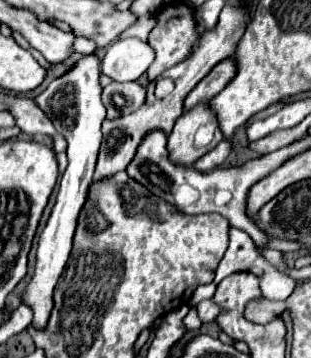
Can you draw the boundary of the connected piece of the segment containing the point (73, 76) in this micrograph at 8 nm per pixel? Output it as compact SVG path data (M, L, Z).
M97 53L83 55L65 75L51 81L47 89L35 99L37 105L47 113L47 117L51 117L57 133L67 141L67 157L69 157L69 165L61 177L57 203L39 239L35 277L31 279L29 287L25 289L21 297L27 305L33 307L33 313L35 313L33 325L39 329L47 325L49 313L53 309L53 289L69 259L77 215L85 203L87 189L93 179L93 171L97 163L97 153L101 145L101 123L105 119L105 105L101 103L103 87L99 83L99 75L101 75L101 59L97 57Z

